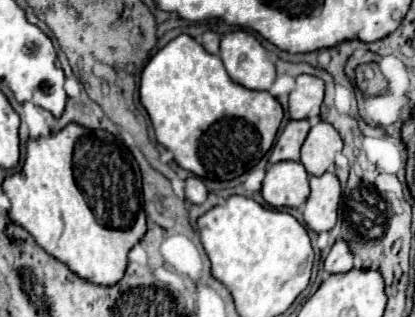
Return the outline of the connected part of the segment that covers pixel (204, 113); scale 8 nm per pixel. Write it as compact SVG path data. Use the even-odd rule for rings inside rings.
M188 34L176 36L146 62L140 74L138 94L140 104L150 116L158 144L162 144L174 154L174 162L180 168L204 180L232 180L254 168L262 160L262 156L272 148L284 116L284 110L274 96L270 96L268 92L256 92L234 84L228 78L220 56L208 54Z

